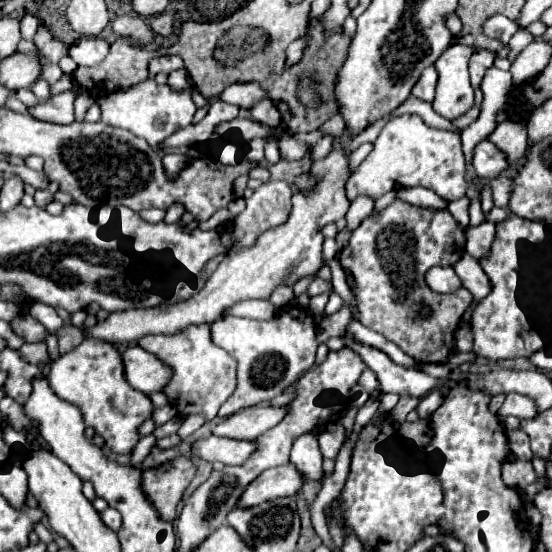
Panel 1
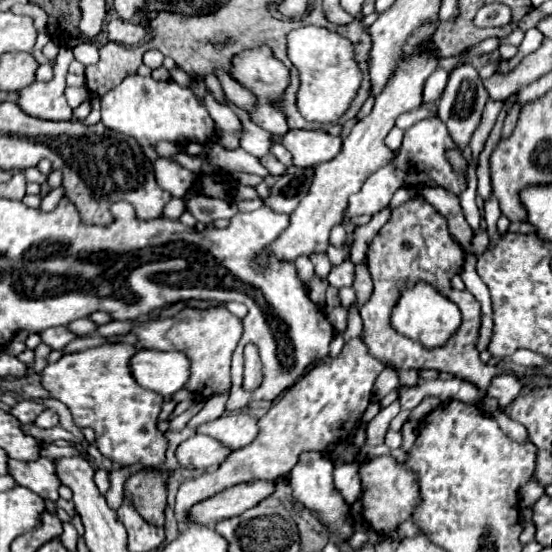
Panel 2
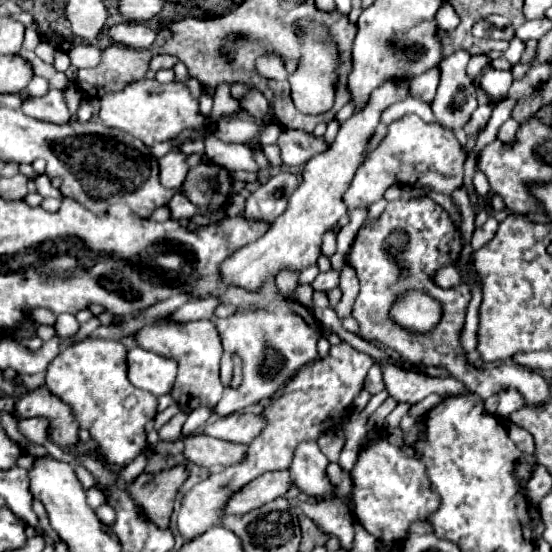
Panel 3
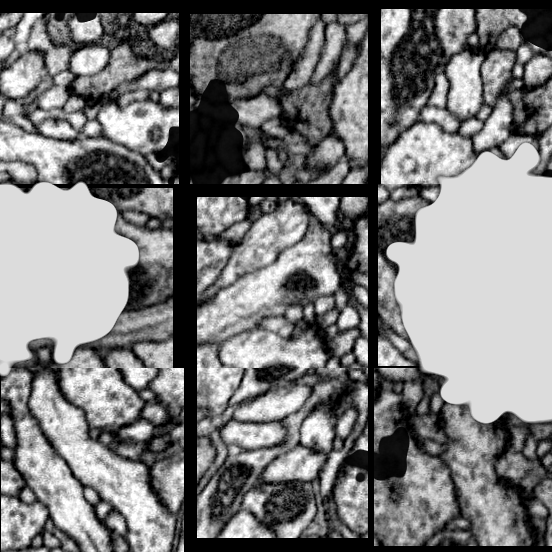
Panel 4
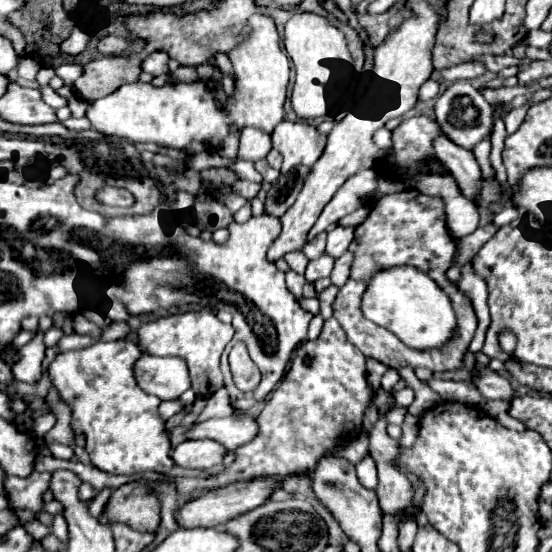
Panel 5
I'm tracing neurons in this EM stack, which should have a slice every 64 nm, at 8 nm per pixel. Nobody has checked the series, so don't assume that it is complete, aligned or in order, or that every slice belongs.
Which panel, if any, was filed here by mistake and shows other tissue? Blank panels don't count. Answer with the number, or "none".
none

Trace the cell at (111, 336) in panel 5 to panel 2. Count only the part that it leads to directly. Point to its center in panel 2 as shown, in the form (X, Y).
(214, 335)

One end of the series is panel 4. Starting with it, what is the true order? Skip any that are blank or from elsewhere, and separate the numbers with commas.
4, 1, 3, 2, 5

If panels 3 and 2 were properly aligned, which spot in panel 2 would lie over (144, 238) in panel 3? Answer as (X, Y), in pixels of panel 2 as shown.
(148, 240)

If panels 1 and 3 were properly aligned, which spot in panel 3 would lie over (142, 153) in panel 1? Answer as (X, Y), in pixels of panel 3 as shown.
(142, 153)

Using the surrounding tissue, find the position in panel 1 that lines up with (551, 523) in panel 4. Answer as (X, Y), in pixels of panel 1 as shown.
(545, 529)

